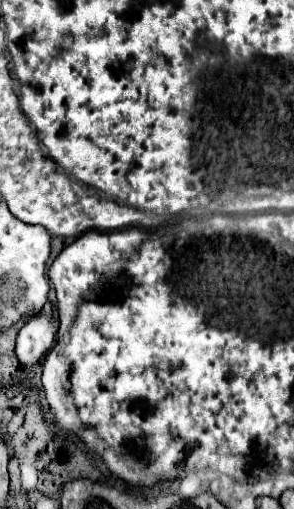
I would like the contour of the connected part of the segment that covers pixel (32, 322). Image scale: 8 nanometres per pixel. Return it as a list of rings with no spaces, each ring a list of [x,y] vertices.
[[[36,313],[28,317],[26,325],[20,329],[16,339],[16,355],[22,367],[34,365],[52,347],[56,335],[56,325],[52,317]]]

